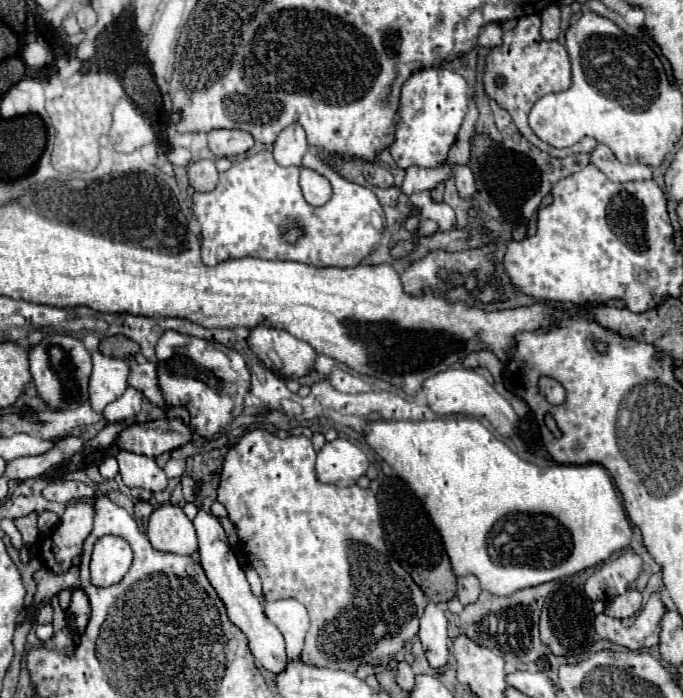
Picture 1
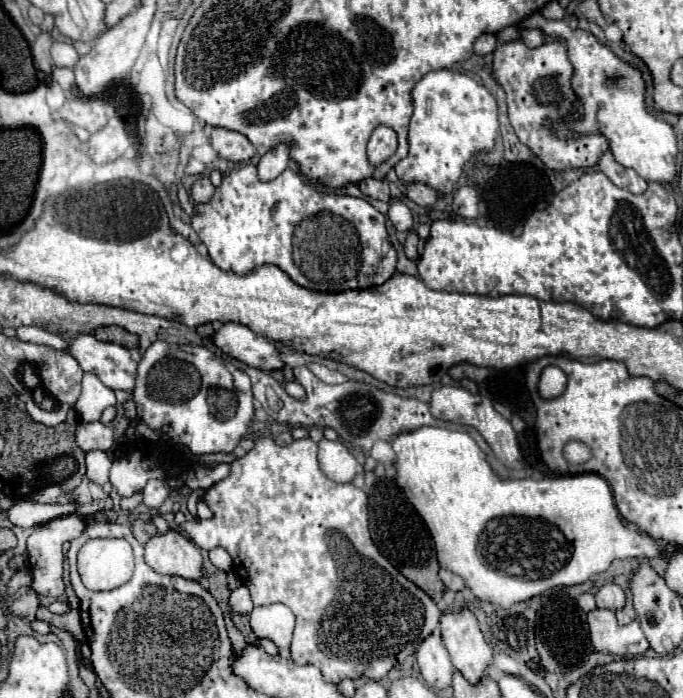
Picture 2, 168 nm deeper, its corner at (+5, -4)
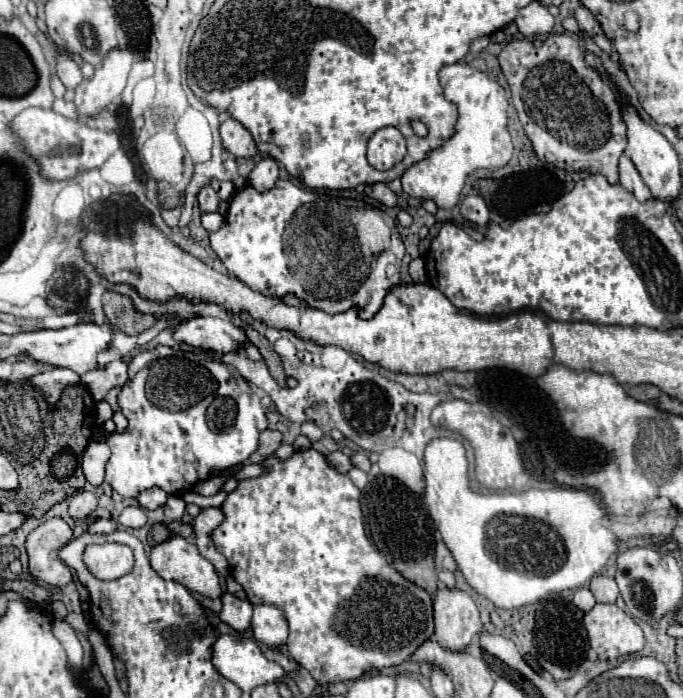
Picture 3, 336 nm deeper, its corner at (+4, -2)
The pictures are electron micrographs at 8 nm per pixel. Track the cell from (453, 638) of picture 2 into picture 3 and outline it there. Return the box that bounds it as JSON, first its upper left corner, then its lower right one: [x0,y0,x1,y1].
[431,588,482,650]

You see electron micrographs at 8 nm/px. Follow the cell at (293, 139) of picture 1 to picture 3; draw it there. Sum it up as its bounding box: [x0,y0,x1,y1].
[248,156,278,192]

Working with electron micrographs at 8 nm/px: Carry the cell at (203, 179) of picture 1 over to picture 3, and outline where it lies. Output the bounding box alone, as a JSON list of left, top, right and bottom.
[198,186,218,212]

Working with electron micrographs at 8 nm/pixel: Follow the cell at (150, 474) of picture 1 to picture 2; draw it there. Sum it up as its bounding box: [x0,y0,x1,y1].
[143,478,169,510]

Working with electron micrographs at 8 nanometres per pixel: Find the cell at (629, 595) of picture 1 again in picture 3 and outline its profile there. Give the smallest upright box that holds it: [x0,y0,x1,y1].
[590,576,620,602]

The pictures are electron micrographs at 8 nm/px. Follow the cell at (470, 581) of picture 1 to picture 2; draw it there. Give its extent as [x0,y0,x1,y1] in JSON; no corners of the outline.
[439,570,465,592]

